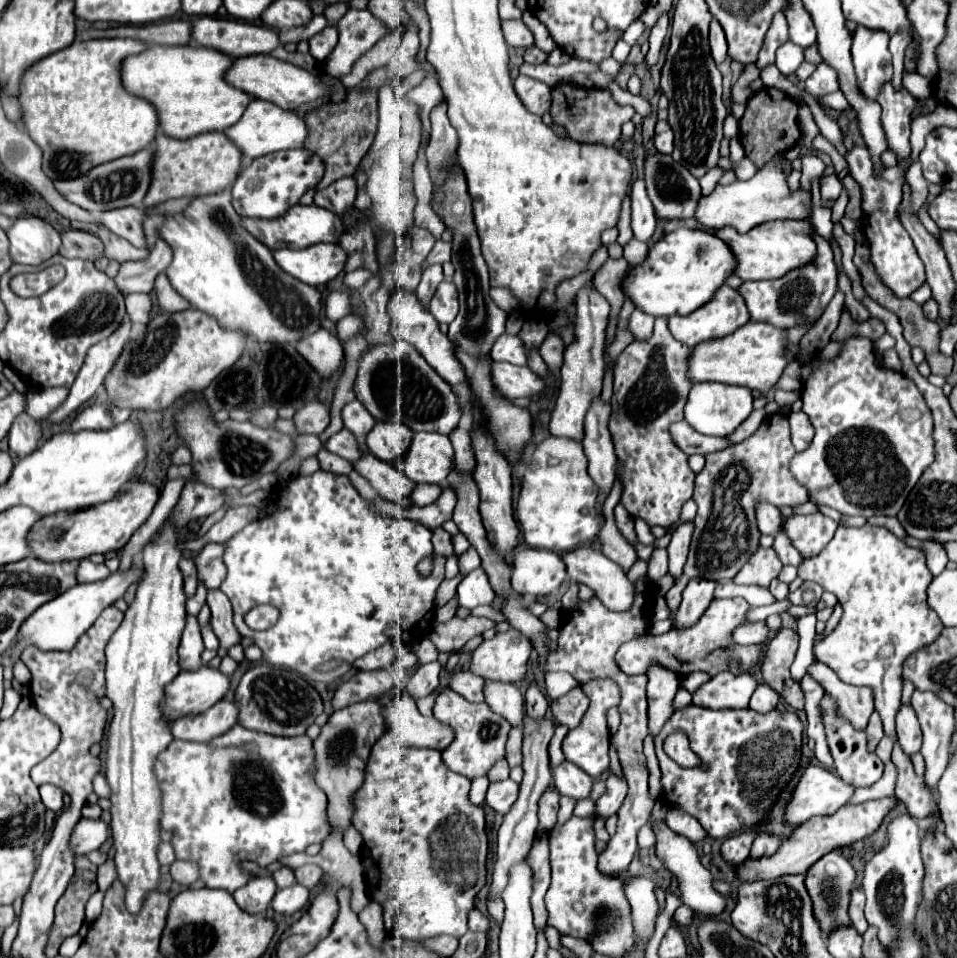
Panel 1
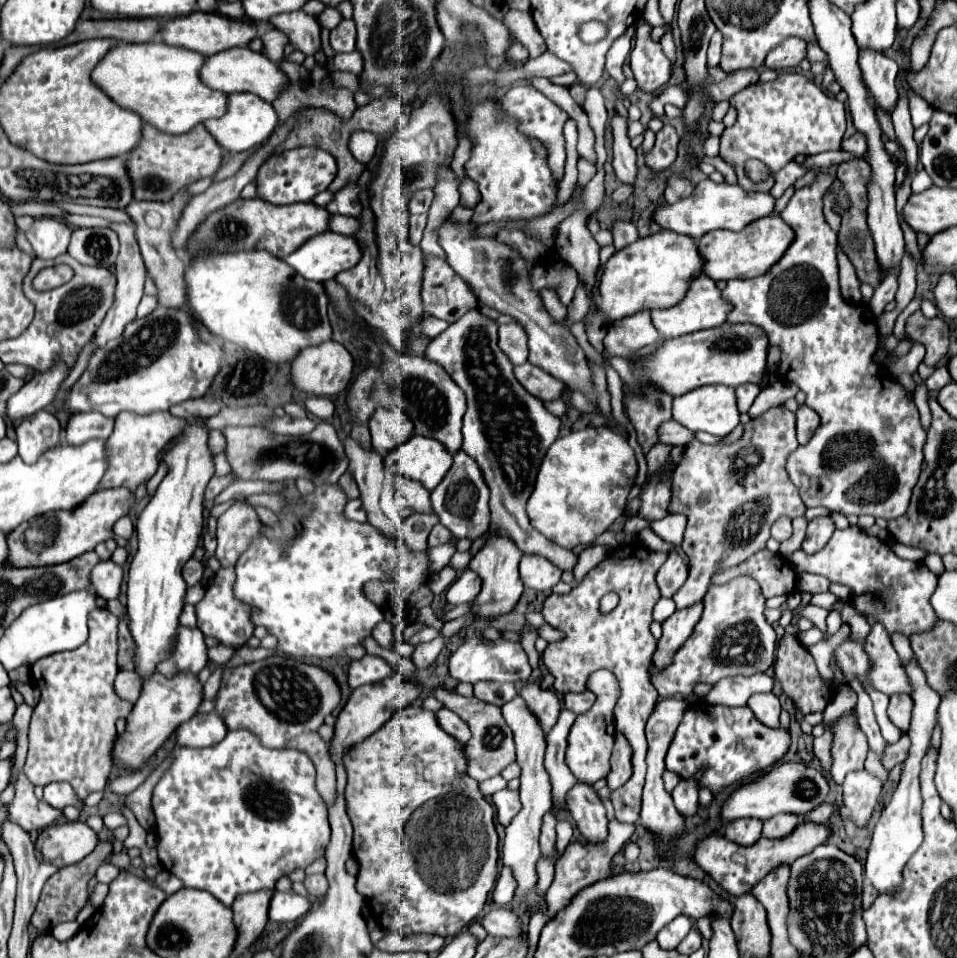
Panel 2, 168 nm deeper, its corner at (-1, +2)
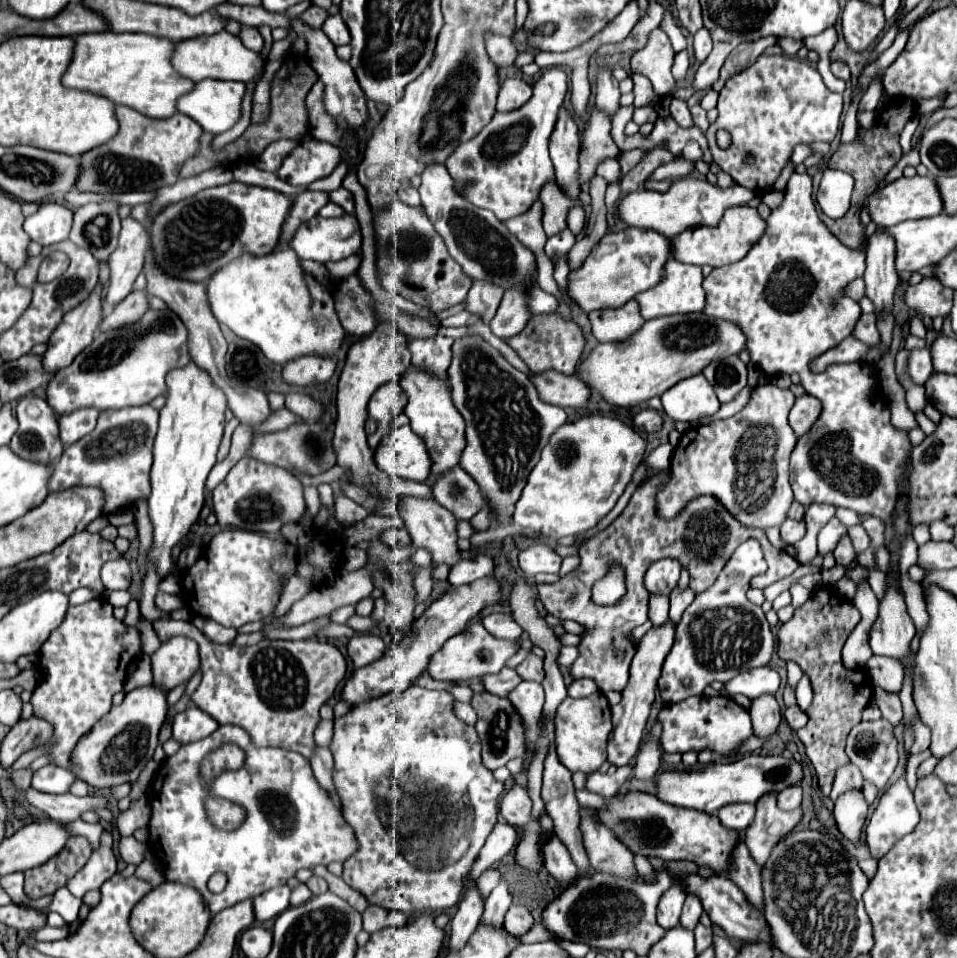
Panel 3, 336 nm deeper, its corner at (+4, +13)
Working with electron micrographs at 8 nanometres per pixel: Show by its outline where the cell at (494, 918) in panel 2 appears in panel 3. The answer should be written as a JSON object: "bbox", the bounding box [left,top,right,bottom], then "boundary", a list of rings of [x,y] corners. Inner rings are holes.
{"bbox":[505,905,535,935],"boundary":[[[511,905],[507,915],[505,915],[505,929],[511,933],[511,935],[523,935],[523,933],[529,933],[531,927],[535,925],[535,919],[533,915],[529,913],[529,909],[521,907],[521,905]]]}

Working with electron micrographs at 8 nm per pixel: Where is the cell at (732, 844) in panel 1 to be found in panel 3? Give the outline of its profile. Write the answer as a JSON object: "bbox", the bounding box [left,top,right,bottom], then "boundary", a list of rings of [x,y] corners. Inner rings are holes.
{"bbox":[717,803,755,833],"boundary":[[[747,803],[727,805],[727,807],[721,807],[717,811],[717,817],[727,829],[735,829],[735,831],[743,833],[747,829],[747,825],[751,825],[751,821],[755,817],[755,805],[747,805]]]}

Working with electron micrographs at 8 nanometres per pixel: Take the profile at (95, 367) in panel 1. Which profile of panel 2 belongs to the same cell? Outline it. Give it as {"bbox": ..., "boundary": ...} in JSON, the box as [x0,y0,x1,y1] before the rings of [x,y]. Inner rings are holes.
{"bbox":[94,222,146,352],"boundary":[[[110,222],[110,228],[118,234],[120,238],[120,254],[118,254],[118,260],[116,260],[116,300],[114,300],[114,306],[112,310],[106,314],[104,322],[100,324],[100,328],[96,330],[96,336],[94,336],[94,352],[98,348],[102,348],[102,344],[106,344],[108,340],[116,340],[116,336],[122,336],[124,328],[136,318],[136,308],[140,304],[140,298],[144,294],[144,278],[146,278],[146,268],[144,268],[144,262],[142,262],[142,256],[140,256],[140,248],[138,248],[138,242],[134,238],[134,228],[132,224],[124,224],[124,222]]]}

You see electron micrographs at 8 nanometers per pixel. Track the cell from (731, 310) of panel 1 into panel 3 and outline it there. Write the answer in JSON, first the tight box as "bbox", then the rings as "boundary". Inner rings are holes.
{"bbox":[635,259,705,319],"boundary":[[[669,259],[663,271],[665,275],[663,275],[663,281],[659,281],[659,285],[635,295],[635,301],[639,303],[641,315],[645,319],[653,319],[661,315],[675,315],[675,313],[697,313],[705,307],[705,293],[701,287],[701,281],[703,281],[701,267],[685,265],[675,259]]]}

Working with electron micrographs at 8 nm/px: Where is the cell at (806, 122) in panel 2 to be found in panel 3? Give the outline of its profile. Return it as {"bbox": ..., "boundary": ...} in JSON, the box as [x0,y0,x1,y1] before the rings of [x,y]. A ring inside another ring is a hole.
{"bbox":[707,55,843,193],"boundary":[[[761,55],[755,65],[727,79],[719,93],[719,117],[707,131],[713,161],[729,173],[735,183],[761,193],[775,183],[795,145],[813,141],[831,143],[835,139],[841,107],[843,97],[829,91],[817,69],[805,61],[787,55]],[[719,129],[729,131],[731,135],[731,145],[727,149],[717,145],[715,133]],[[749,155],[753,157],[751,163],[747,163]]]}

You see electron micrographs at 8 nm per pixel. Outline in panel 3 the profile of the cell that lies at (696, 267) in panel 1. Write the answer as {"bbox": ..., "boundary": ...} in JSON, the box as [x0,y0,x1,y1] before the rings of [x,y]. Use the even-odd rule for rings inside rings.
{"bbox":[567,227,671,311],"boundary":[[[627,227],[617,233],[607,233],[599,245],[591,251],[591,257],[583,261],[577,271],[567,277],[567,295],[585,311],[615,309],[625,305],[637,293],[651,289],[663,277],[663,265],[671,257],[671,241],[653,229]]]}

